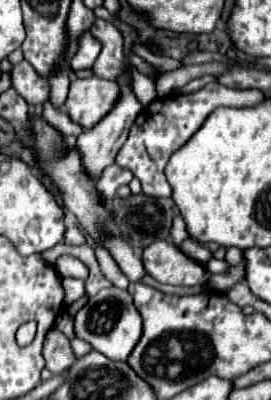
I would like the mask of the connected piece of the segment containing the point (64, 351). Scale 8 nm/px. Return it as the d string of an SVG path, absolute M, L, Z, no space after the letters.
M52 328L46 334L44 360L46 360L46 368L52 374L64 374L76 360L72 346L70 346L70 340L58 328Z

